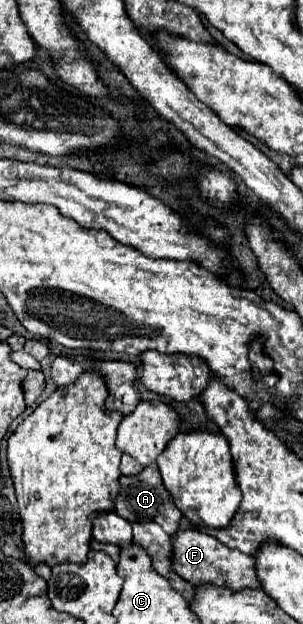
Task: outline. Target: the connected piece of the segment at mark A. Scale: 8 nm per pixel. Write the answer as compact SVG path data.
M153 465L151 469L143 469L139 475L133 475L133 477L121 477L119 483L121 483L121 493L117 495L117 501L115 501L115 513L119 513L119 517L127 519L129 523L155 521L169 535L173 535L179 529L179 521L181 521L183 515L173 505L173 499L169 497L167 489L165 489L165 485L161 481L157 465Z

